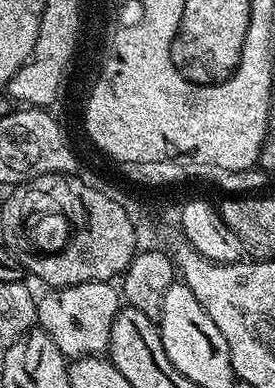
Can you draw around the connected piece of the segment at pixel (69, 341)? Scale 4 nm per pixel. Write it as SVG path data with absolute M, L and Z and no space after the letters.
M113 282L59 287L47 290L45 293L47 295L43 299L41 296L36 303L36 323L41 330L48 333L48 337L52 337L52 341L56 341L63 355L67 357L101 356L109 348L112 321L118 316L120 310L120 291Z

